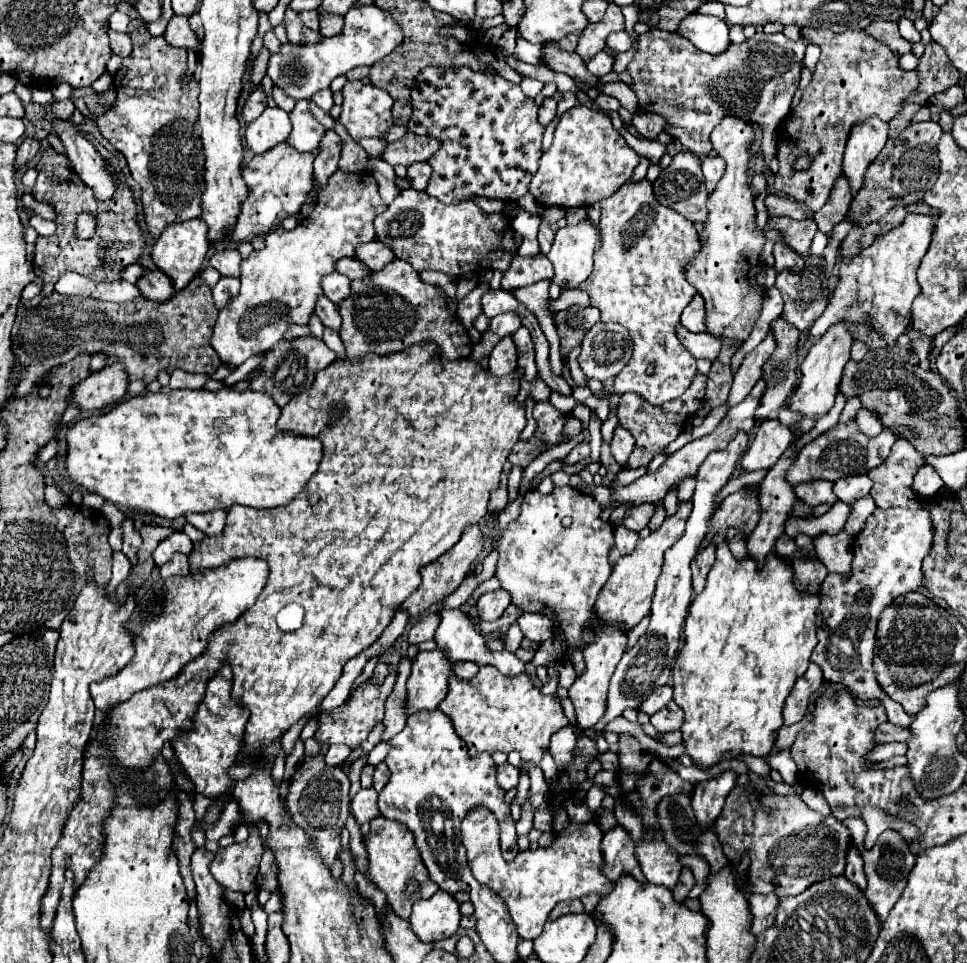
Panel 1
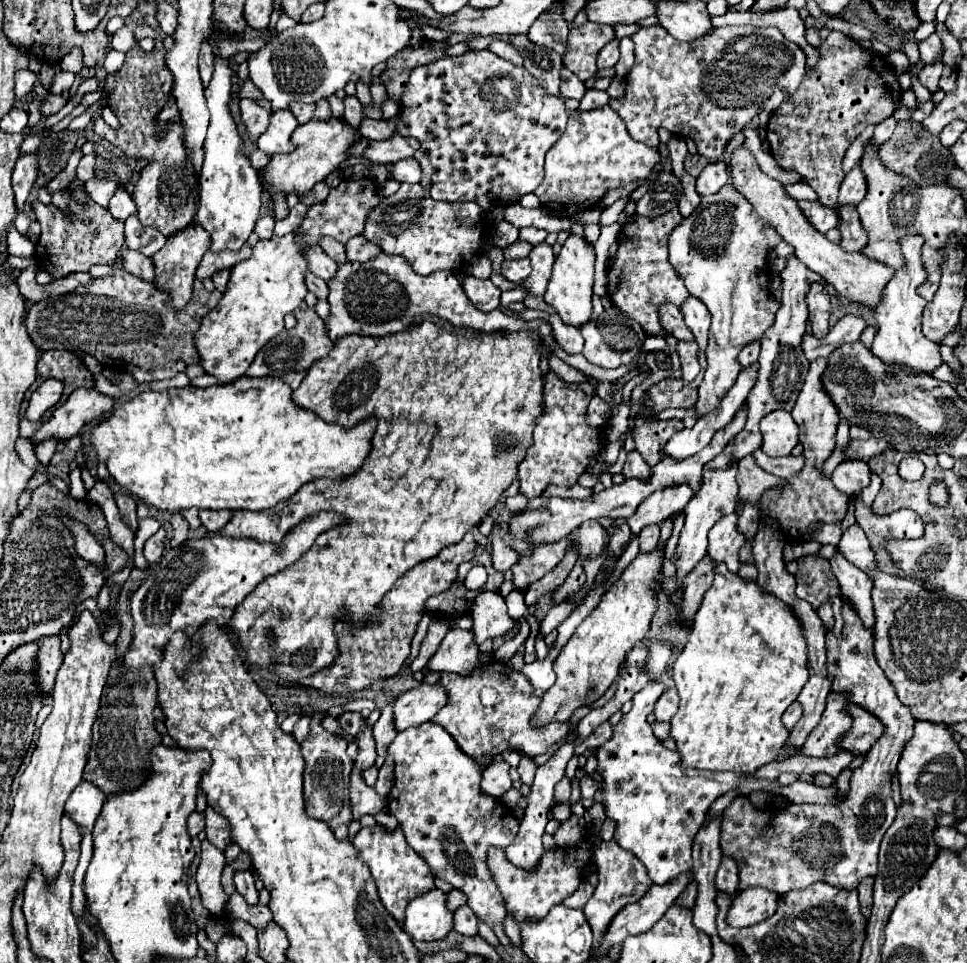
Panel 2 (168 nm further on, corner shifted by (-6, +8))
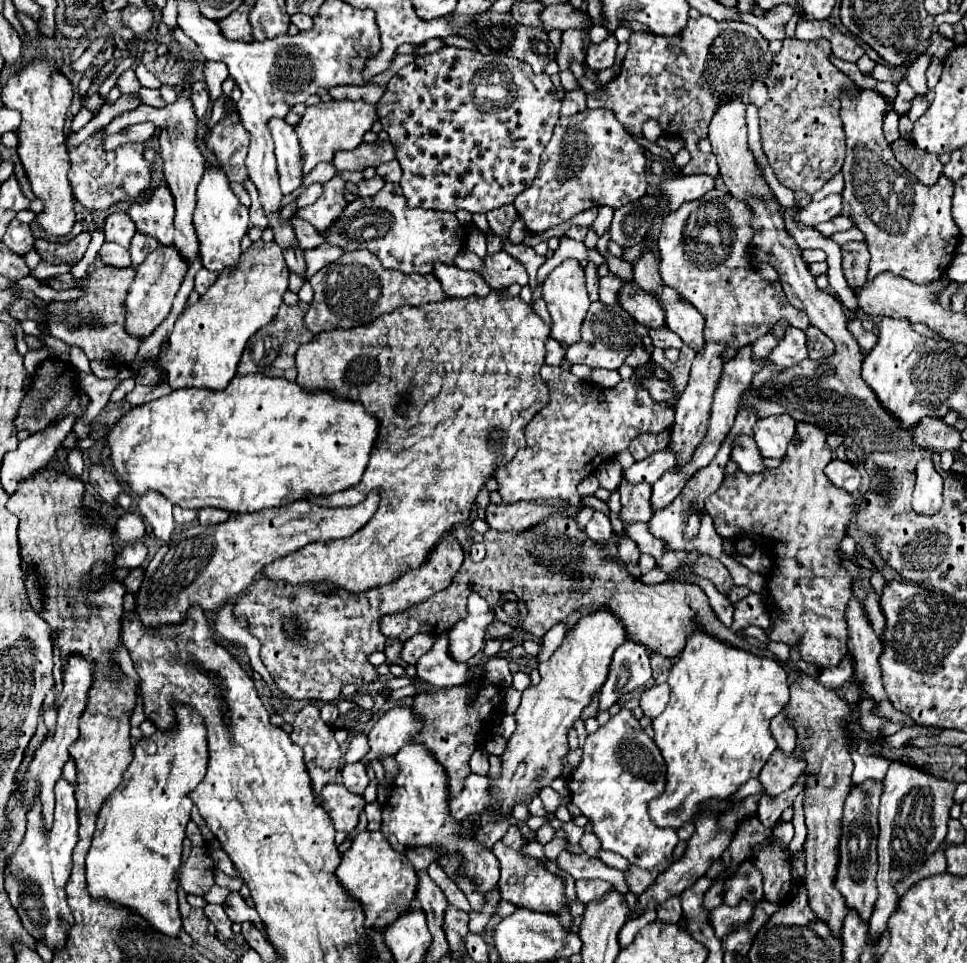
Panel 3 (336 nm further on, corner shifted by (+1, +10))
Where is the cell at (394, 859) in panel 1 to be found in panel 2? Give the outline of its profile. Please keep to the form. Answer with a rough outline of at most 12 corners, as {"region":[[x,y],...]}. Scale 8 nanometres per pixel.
{"region":[[362,827],[352,843],[396,921],[434,889],[400,827]]}

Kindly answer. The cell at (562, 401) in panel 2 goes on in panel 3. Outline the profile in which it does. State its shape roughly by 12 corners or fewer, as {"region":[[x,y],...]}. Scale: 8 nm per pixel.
{"region":[[541,375],[551,401],[495,471],[503,501],[581,505],[577,483],[673,407],[633,379]]}

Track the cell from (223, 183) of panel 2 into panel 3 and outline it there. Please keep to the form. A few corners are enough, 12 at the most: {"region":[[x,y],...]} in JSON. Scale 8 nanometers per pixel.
{"region":[[207,165],[193,225],[209,271],[237,263],[249,207]]}

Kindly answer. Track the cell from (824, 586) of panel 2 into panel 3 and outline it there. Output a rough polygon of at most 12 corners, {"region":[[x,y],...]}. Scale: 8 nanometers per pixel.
{"region":[[799,421],[783,465],[727,475],[721,537],[777,555],[769,639],[823,669],[847,653],[853,577],[835,551],[855,511]]}

